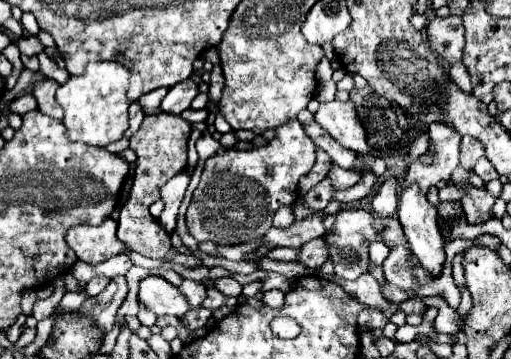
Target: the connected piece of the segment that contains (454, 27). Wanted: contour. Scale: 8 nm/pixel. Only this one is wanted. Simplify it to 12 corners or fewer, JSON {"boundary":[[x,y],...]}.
{"boundary":[[459,16],[425,26],[431,50],[455,64],[463,58],[465,30]]}

